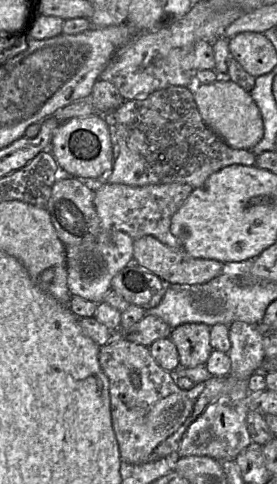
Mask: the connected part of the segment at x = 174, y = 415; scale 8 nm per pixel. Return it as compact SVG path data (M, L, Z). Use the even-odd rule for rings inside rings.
M112 338L110 342L101 346L98 358L101 369L109 380L111 423L121 461L130 464L143 464L176 454L180 441L191 423L210 403L229 393L237 383L234 377L227 374L223 377L210 377L190 390L181 390L175 384L174 373L162 369L152 358L148 347L121 338Z

